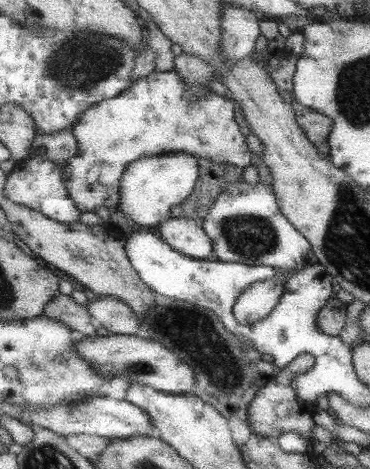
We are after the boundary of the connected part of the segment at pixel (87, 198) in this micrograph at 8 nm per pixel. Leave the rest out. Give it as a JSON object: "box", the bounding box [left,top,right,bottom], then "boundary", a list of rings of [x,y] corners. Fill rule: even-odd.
{"box":[64,70,254,212],"boundary":[[[155,70],[134,81],[119,96],[90,106],[79,115],[72,132],[77,137],[79,152],[64,162],[64,172],[68,193],[81,212],[95,212],[99,206],[118,210],[121,177],[125,169],[140,158],[169,153],[191,154],[243,169],[253,162],[254,156],[235,120],[235,102],[211,90],[204,90],[200,96],[190,96],[176,70]],[[93,168],[99,168],[99,175],[96,181],[88,184],[87,174]]]}

